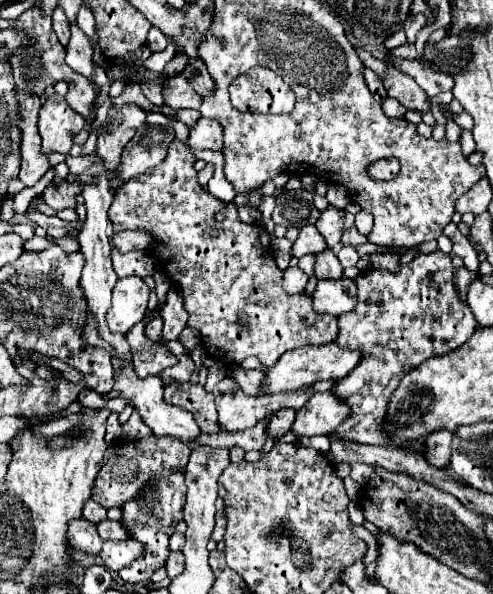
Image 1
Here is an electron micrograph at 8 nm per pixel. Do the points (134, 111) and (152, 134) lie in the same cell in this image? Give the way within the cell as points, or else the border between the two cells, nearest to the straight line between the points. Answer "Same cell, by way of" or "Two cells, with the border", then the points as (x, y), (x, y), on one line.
Two cells, with the border (122, 182), (117, 177), (116, 170), (120, 163), (123, 147), (133, 138), (135, 131), (142, 128), (146, 123)

